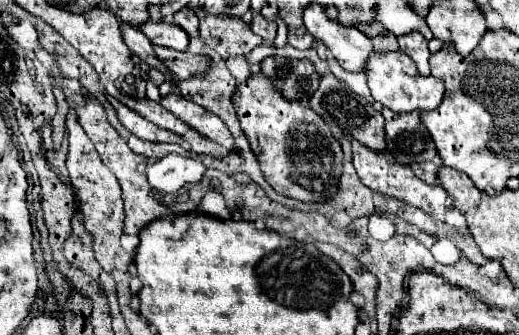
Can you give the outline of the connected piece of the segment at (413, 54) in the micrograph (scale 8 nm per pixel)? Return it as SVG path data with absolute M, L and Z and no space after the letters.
M412 31L412 33L400 35L398 43L400 43L400 49L416 63L418 73L424 75L424 77L430 75L430 67L428 67L430 51L428 51L428 41L422 37L422 33Z

